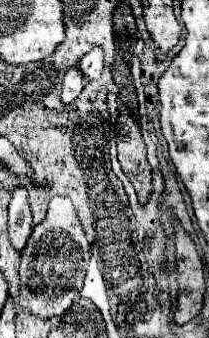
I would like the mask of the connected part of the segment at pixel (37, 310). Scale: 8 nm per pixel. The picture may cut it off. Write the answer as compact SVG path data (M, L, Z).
M65 196L63 200L51 200L45 220L33 228L27 246L21 252L19 306L39 318L63 316L83 288L87 264L89 242L85 242L85 232L79 228L71 200Z

